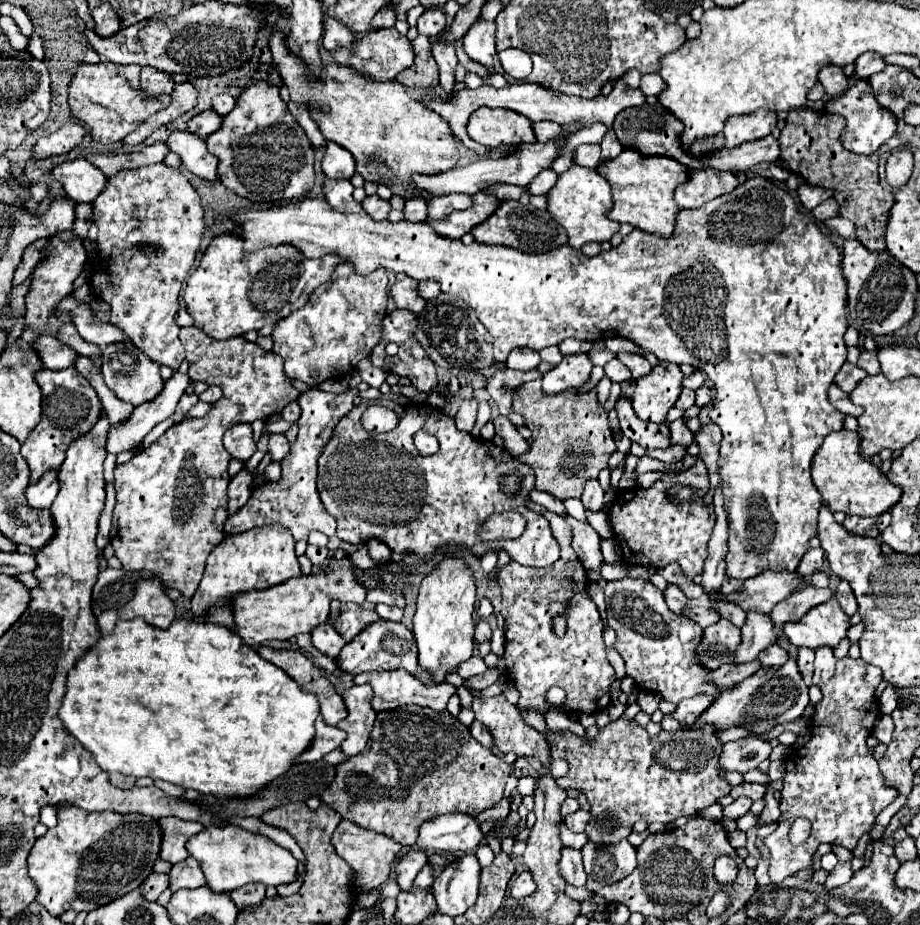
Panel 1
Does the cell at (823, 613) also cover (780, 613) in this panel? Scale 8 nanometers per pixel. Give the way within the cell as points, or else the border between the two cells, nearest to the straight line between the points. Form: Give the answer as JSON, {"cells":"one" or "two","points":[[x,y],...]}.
{"cells":"two","points":[[782,634],[783,625],[786,622],[798,621],[814,606],[835,598]]}

